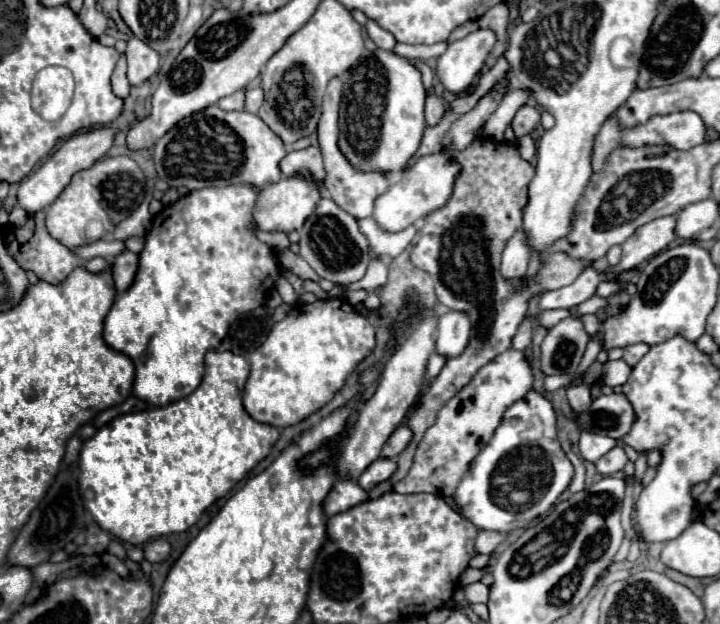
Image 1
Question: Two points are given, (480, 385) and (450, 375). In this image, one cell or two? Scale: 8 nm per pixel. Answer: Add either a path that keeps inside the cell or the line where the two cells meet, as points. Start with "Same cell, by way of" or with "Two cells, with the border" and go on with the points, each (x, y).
Two cells, with the border (438, 413), (455, 394), (458, 394), (471, 382), (475, 374), (483, 366), (486, 366), (491, 360), (494, 360), (499, 354), (503, 353)

